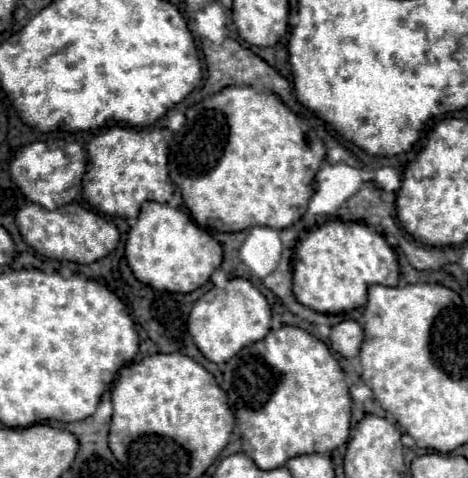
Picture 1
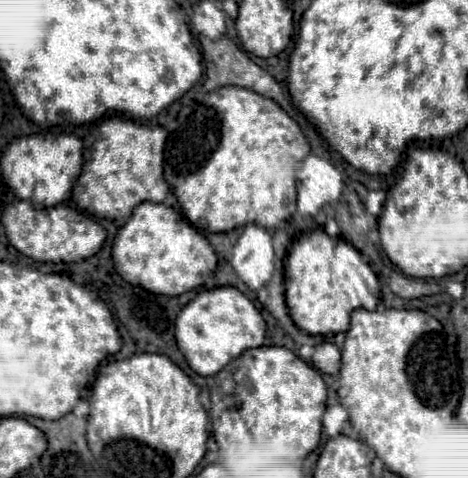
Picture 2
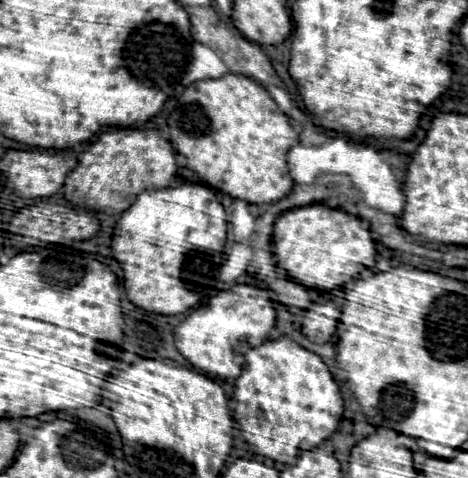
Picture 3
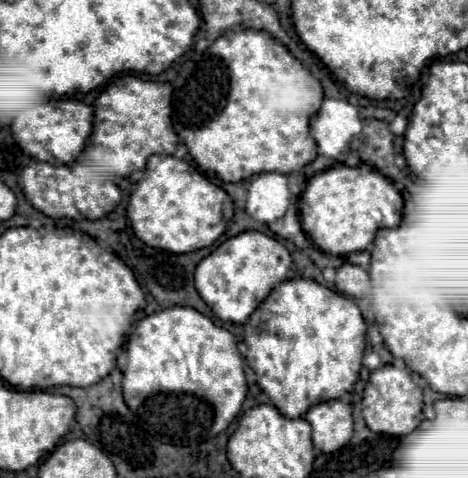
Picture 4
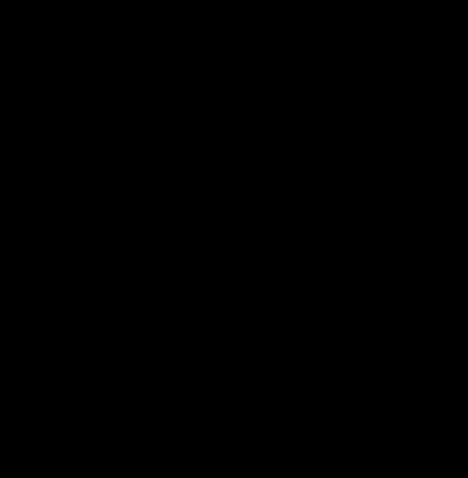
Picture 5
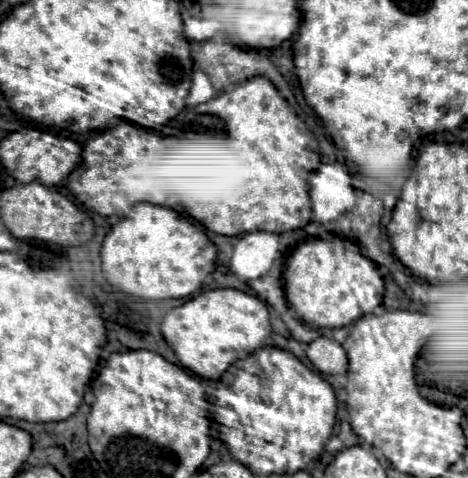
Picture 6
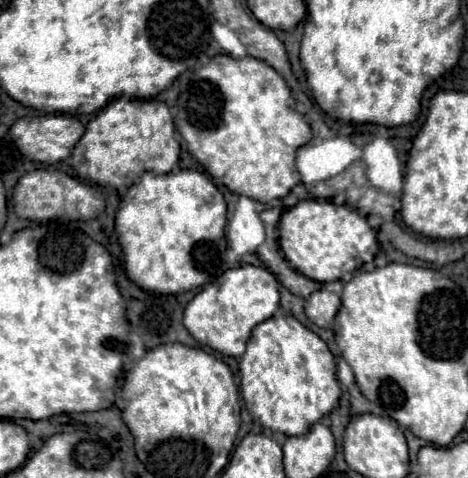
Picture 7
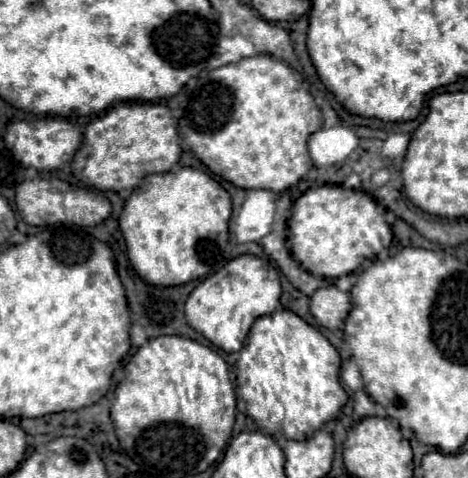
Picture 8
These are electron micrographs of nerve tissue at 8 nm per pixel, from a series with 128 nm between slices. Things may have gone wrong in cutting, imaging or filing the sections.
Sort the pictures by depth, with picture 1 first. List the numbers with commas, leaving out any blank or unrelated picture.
1, 2, 4, 6, 8, 7, 3

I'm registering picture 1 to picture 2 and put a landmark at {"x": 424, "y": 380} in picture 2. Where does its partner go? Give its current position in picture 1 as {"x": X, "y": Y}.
{"x": 445, "y": 351}

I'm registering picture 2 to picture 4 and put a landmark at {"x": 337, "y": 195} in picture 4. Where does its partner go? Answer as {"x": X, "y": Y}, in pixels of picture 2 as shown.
{"x": 318, "y": 267}

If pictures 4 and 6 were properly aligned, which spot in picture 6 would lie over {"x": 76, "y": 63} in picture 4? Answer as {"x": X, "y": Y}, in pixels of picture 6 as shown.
{"x": 74, "y": 98}

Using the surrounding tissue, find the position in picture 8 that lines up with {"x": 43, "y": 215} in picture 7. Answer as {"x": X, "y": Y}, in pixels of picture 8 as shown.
{"x": 48, "y": 219}

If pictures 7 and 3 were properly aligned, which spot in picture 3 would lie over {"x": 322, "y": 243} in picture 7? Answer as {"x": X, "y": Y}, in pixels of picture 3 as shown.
{"x": 321, "y": 251}

